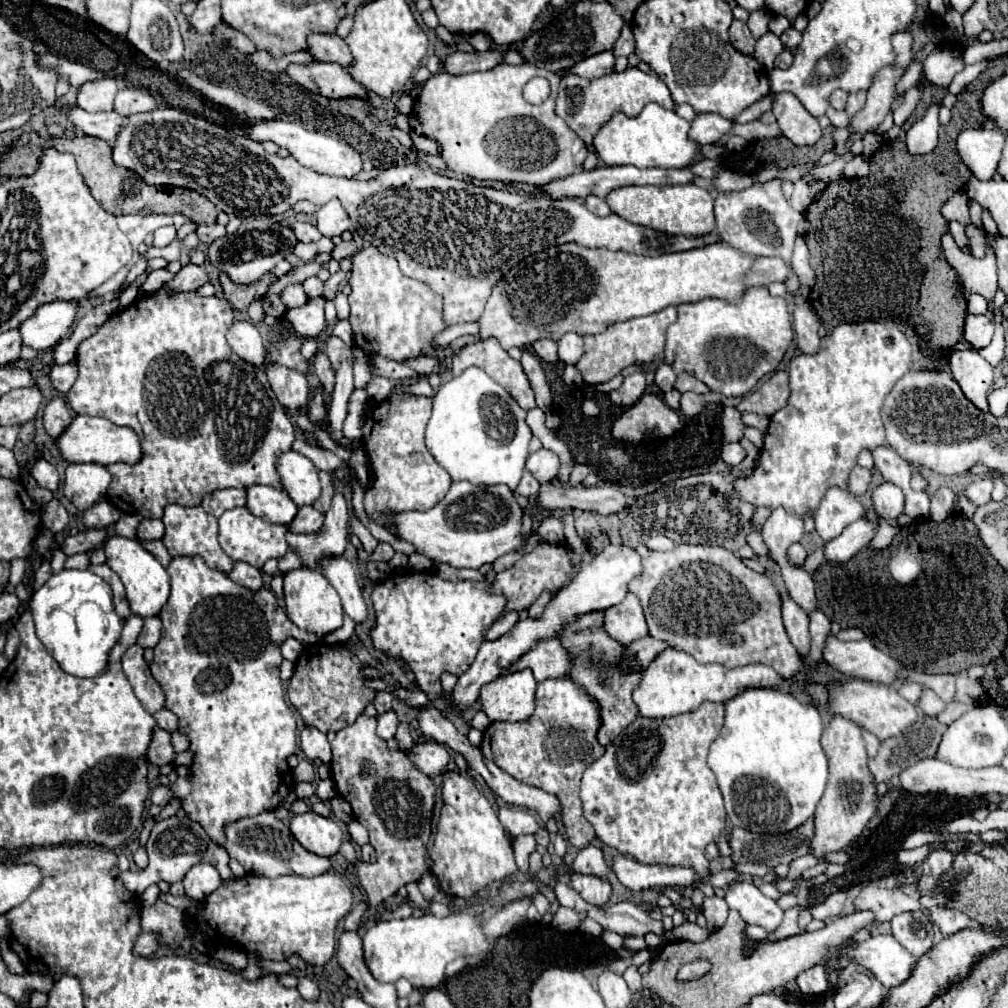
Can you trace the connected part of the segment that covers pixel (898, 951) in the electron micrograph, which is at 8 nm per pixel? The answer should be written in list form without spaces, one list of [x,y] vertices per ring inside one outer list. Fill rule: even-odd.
[[[892,934],[872,936],[860,946],[846,946],[838,962],[838,970],[852,960],[864,964],[884,986],[894,988],[904,984],[916,968],[916,956],[912,956]]]

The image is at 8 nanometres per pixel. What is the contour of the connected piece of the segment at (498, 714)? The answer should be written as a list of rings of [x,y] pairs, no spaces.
[[[518,670],[500,676],[482,686],[480,704],[490,722],[528,720],[536,706],[536,680],[530,670]]]

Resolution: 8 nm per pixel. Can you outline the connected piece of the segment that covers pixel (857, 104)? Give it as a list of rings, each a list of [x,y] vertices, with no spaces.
[[[860,90],[860,92],[852,92],[848,96],[848,102],[846,102],[846,114],[852,118],[856,116],[856,112],[860,112],[864,108],[864,100],[866,100],[866,92]]]

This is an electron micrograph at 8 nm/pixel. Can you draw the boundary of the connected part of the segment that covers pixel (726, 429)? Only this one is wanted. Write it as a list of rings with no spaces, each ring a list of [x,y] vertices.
[[[730,406],[730,408],[724,408],[722,410],[722,436],[726,442],[738,442],[742,438],[742,428],[744,428],[744,422],[740,418],[740,412]]]

